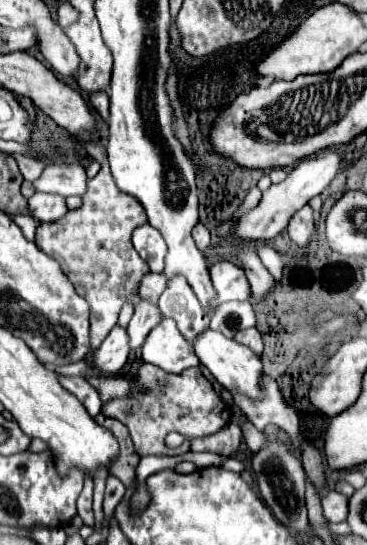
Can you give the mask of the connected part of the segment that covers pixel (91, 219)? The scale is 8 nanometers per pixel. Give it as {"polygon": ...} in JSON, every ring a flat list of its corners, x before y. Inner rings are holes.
{"polygon":[[85,139,83,145,87,153,101,163,101,171,87,183,81,209,69,211,63,219,51,223,39,223,37,247,59,261,63,273,73,281,77,293,87,299,91,307,91,349,87,353,87,359,91,359,93,351,115,327,123,303,139,303,137,289,143,275,149,273,149,267,131,245,133,229,147,223,143,205,135,197,117,189,109,171,105,147,93,139]]}

